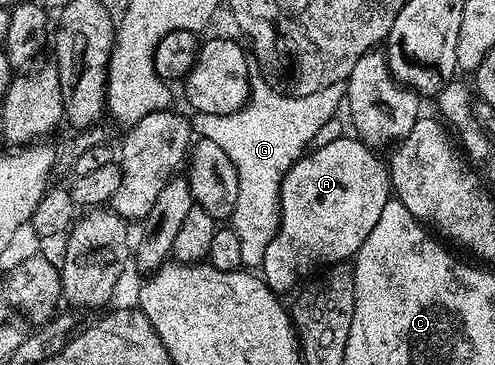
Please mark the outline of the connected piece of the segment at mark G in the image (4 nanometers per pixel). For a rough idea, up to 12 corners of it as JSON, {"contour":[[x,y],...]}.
{"contour":[[254,76],[231,115],[192,128],[237,172],[231,228],[260,266],[281,222],[281,180],[345,100],[276,93]]}

